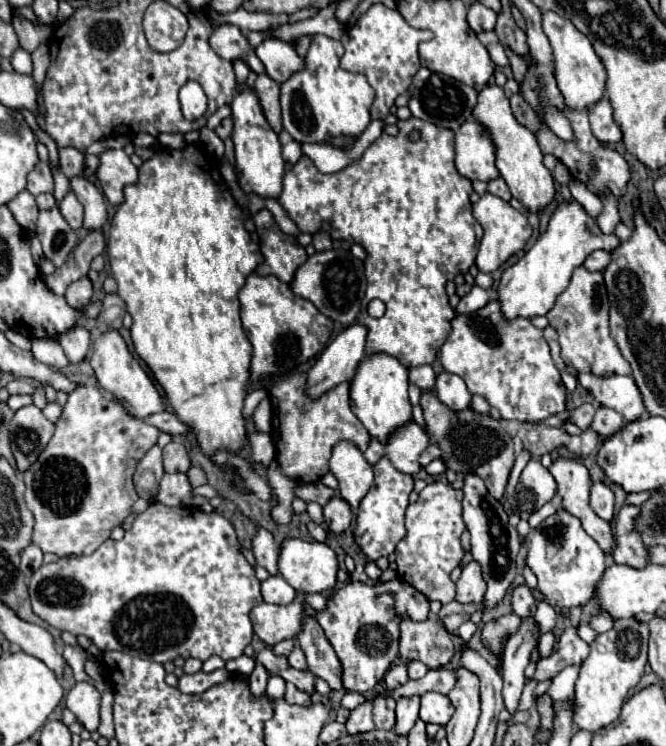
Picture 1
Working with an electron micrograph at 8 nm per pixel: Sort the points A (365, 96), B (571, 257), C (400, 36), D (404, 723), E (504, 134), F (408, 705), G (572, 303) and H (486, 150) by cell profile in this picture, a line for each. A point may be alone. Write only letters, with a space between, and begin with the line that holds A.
A
B
C
D F
E
G
H

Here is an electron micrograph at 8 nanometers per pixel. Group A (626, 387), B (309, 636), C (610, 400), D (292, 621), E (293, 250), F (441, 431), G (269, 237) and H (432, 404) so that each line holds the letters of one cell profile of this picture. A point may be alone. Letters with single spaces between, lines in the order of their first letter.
A C
B
D
E G
F H

